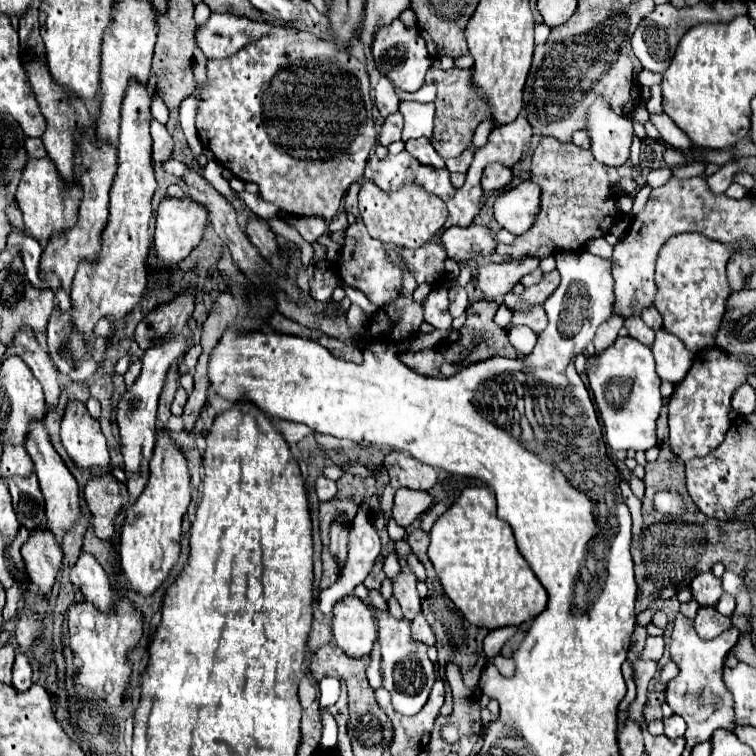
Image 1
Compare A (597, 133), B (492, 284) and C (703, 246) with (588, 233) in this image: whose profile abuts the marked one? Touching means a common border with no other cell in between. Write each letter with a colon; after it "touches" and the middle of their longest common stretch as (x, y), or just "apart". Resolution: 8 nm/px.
A: touches (605, 163)
B: touches (527, 255)
C: apart

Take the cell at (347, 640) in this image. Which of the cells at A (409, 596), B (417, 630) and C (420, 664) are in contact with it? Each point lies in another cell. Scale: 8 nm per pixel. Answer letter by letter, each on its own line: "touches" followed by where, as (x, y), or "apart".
A: apart
B: apart
C: touches (377, 626)

